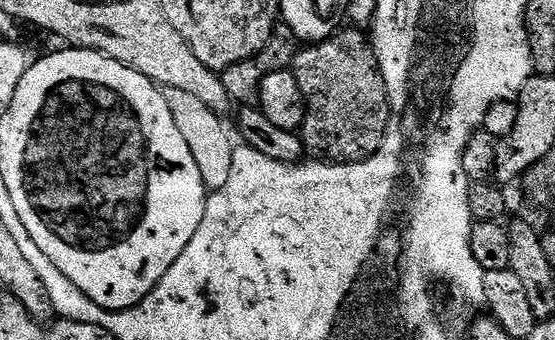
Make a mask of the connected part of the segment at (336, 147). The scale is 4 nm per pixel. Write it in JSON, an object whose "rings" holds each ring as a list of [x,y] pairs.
{"rings":[[[335,31],[328,39],[303,47],[292,65],[296,82],[300,82],[300,94],[304,94],[304,102],[310,108],[310,119],[306,122],[306,143],[317,156],[330,156],[336,160],[358,160],[369,155],[378,147],[386,122],[386,102],[382,82],[374,69],[374,59],[366,45],[362,45],[361,31],[349,31]]]}

